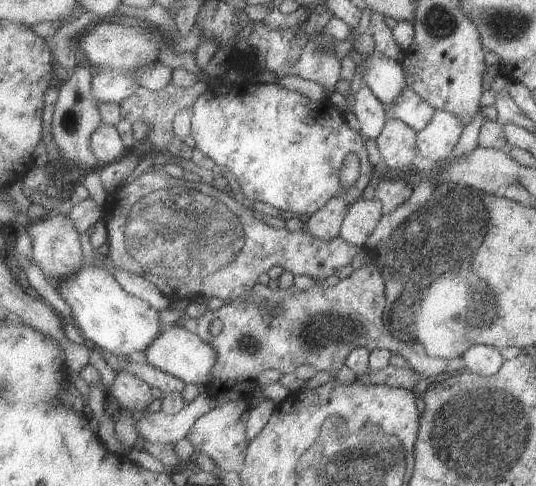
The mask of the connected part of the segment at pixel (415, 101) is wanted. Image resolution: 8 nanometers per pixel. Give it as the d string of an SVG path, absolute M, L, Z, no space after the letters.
M410 86L393 104L386 104L389 118L405 121L419 132L424 130L436 113L435 108L423 100Z

